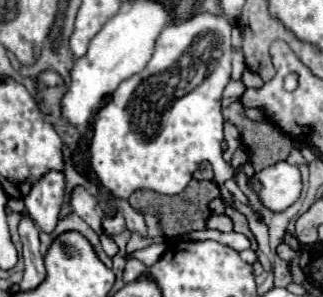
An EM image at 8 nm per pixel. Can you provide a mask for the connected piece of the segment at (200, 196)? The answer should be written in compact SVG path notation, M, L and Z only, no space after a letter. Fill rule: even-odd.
M191 180L191 184L177 196L163 196L163 194L155 194L155 192L143 190L143 192L135 192L129 198L129 204L135 210L143 212L143 214L157 216L159 218L159 226L161 226L165 238L179 238L179 236L185 236L185 234L189 234L193 230L203 230L207 226L207 218L211 216L209 202L213 198L217 198L217 196L219 196L219 190L217 192L203 190L203 182Z

